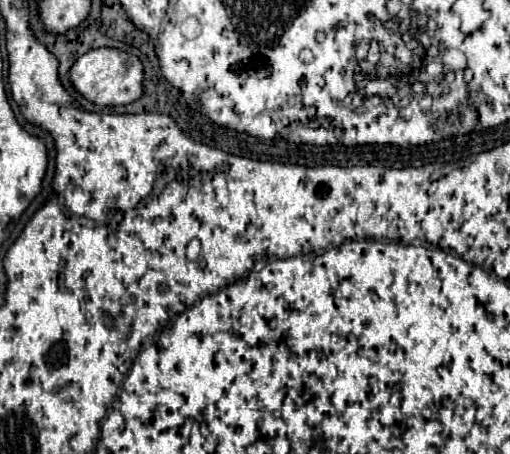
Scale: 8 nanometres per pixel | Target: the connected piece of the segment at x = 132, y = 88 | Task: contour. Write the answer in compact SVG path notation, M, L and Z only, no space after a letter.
M93 49L81 55L69 69L69 77L75 91L99 107L127 105L137 101L143 93L143 67L139 59L117 49Z

